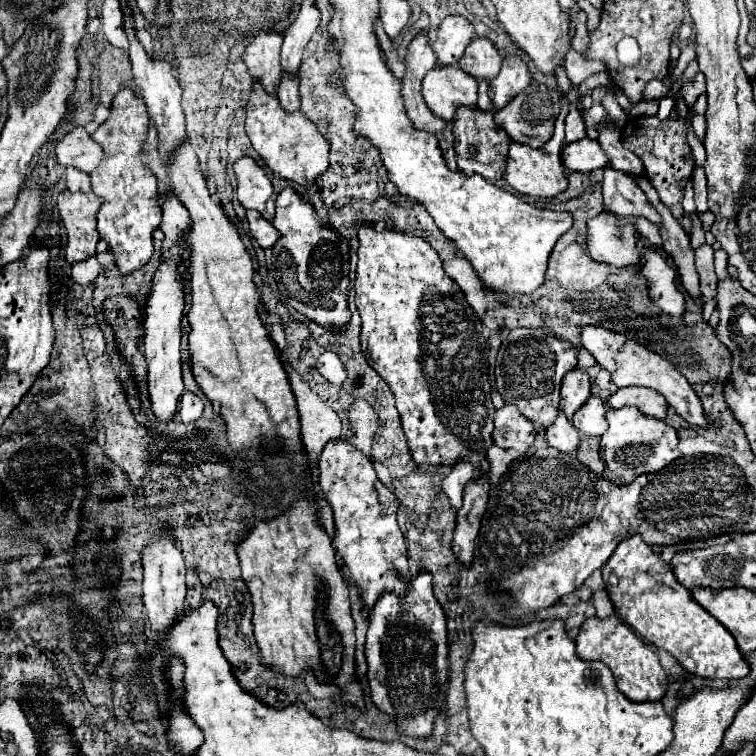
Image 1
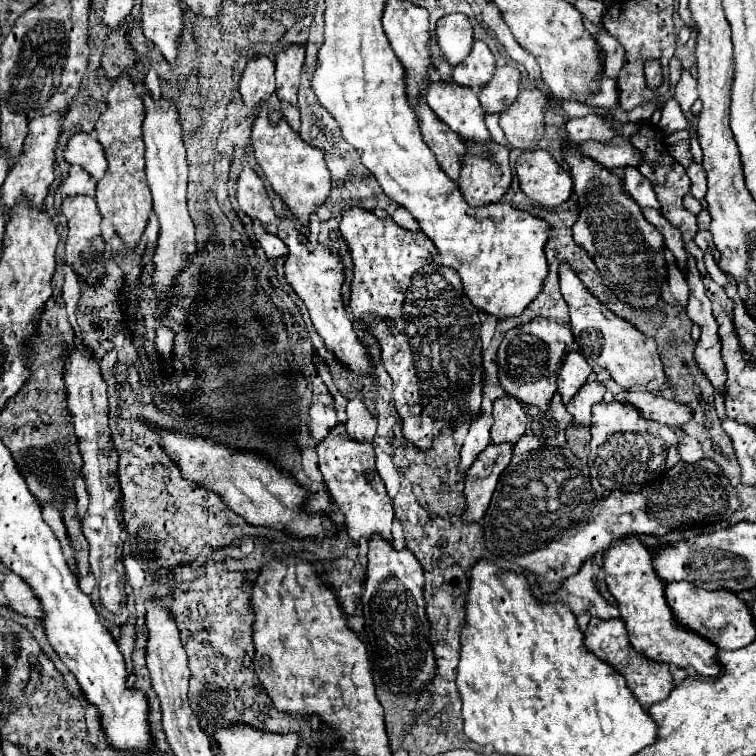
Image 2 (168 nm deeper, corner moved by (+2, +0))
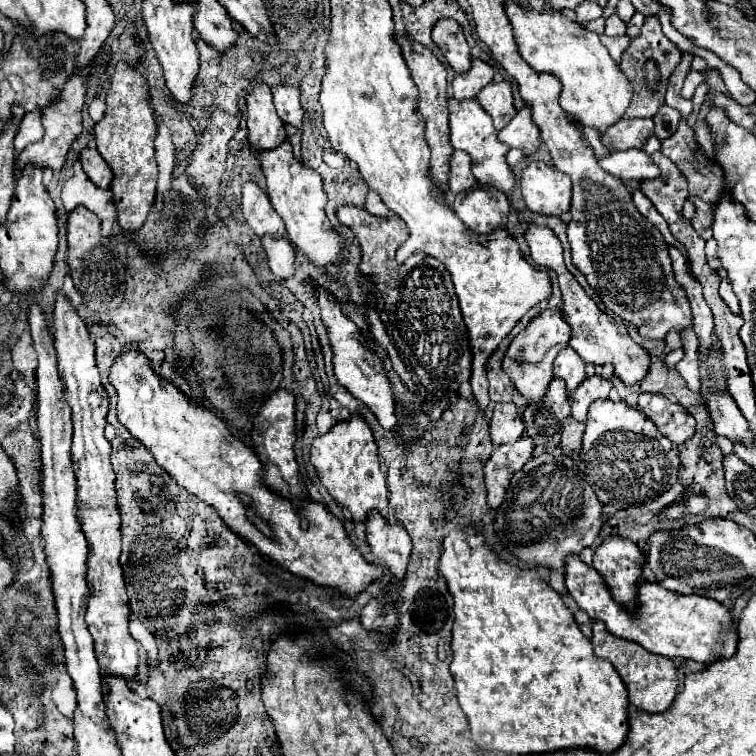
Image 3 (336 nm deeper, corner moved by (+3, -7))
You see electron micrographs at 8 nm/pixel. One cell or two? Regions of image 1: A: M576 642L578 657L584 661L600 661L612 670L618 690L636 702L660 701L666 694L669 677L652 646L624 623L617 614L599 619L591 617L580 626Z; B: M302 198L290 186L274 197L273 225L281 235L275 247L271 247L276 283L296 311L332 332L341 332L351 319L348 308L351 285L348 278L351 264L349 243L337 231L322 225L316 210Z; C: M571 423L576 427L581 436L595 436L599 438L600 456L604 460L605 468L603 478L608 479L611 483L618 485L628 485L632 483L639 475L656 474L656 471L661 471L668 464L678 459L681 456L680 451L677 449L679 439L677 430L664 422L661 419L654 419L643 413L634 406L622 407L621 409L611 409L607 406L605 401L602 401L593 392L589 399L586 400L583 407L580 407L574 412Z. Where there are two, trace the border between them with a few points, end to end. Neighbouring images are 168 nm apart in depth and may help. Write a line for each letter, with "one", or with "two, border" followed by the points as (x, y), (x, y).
A: one
B: one
C: two, border (608, 407), (604, 413), (607, 427), (599, 438)

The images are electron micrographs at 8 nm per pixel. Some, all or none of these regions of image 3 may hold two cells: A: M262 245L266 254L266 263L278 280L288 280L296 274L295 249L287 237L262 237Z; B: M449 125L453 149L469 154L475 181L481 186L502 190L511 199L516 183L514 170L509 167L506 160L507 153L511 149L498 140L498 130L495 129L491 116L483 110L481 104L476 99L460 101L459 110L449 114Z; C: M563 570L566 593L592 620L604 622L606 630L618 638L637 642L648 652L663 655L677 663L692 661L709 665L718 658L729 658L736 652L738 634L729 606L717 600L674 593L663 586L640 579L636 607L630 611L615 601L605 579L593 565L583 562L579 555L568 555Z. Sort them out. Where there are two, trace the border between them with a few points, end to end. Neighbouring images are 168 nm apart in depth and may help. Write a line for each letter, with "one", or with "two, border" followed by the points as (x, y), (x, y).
A: one
B: one
C: one

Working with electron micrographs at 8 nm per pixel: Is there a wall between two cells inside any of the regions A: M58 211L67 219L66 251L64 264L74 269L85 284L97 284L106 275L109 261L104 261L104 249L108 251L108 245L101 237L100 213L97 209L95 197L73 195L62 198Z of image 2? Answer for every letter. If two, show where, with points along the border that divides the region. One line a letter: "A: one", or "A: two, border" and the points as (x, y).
A: one

